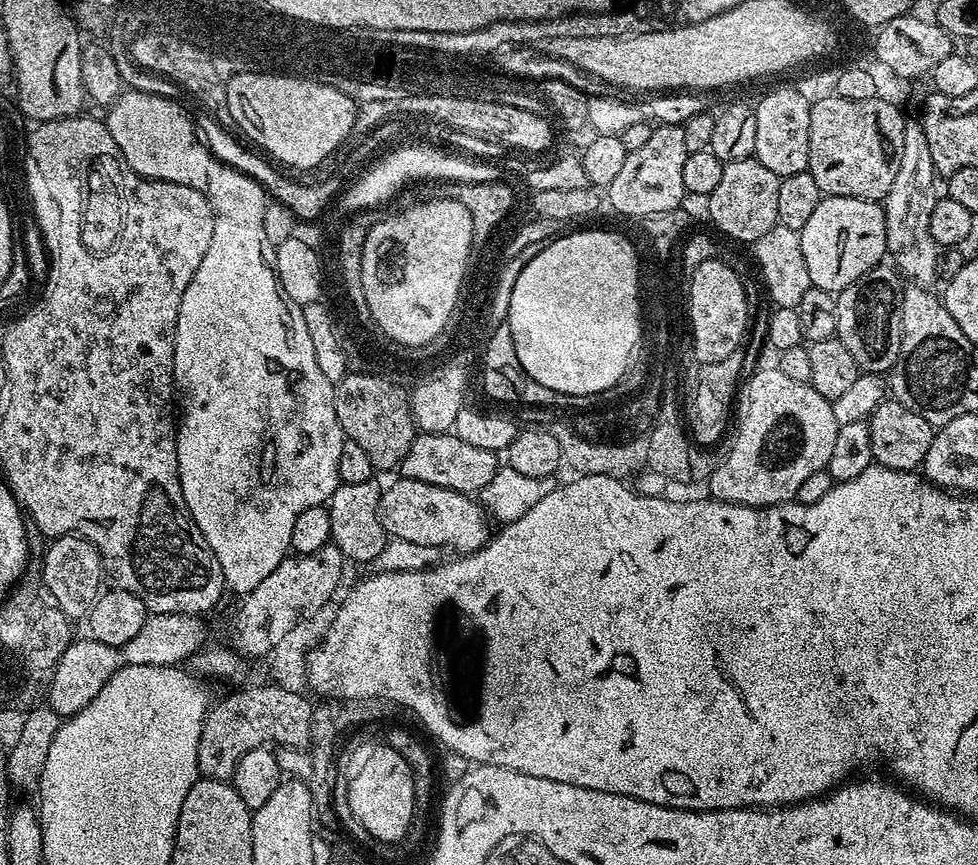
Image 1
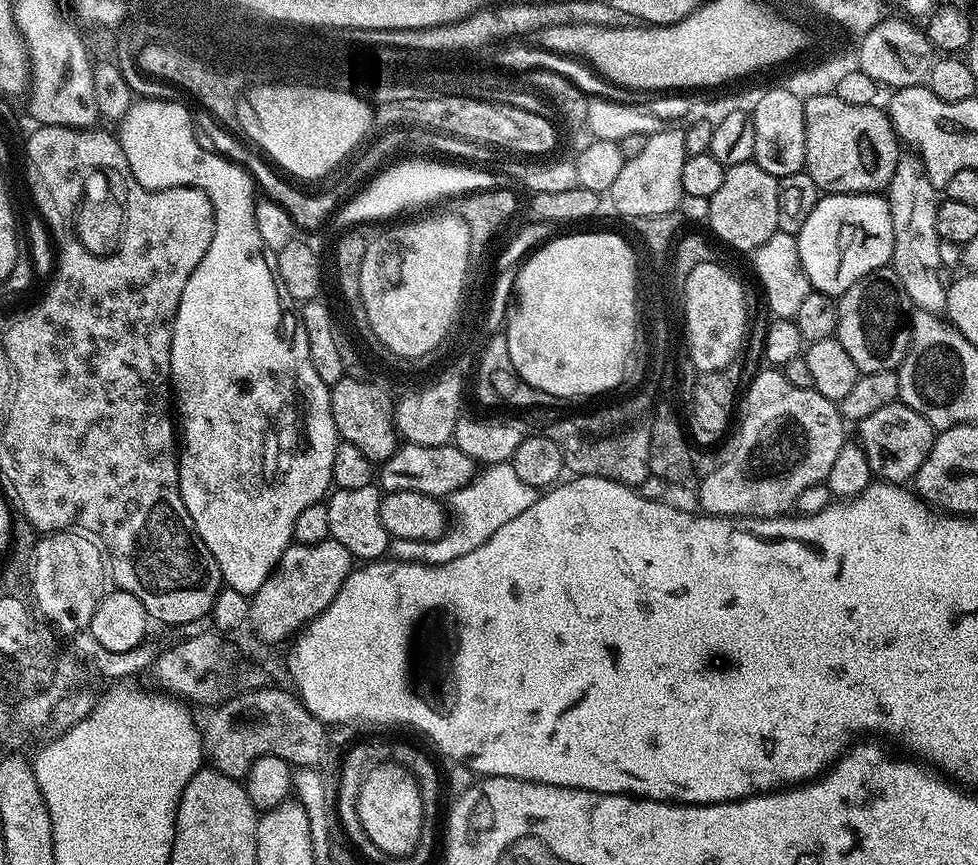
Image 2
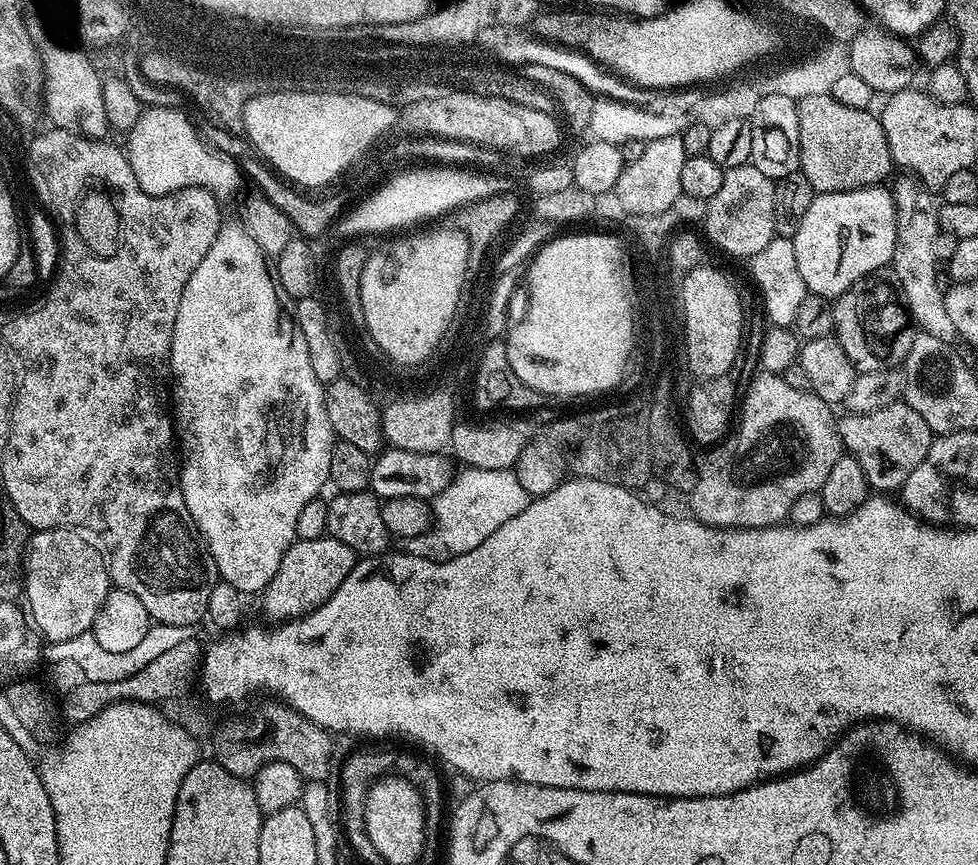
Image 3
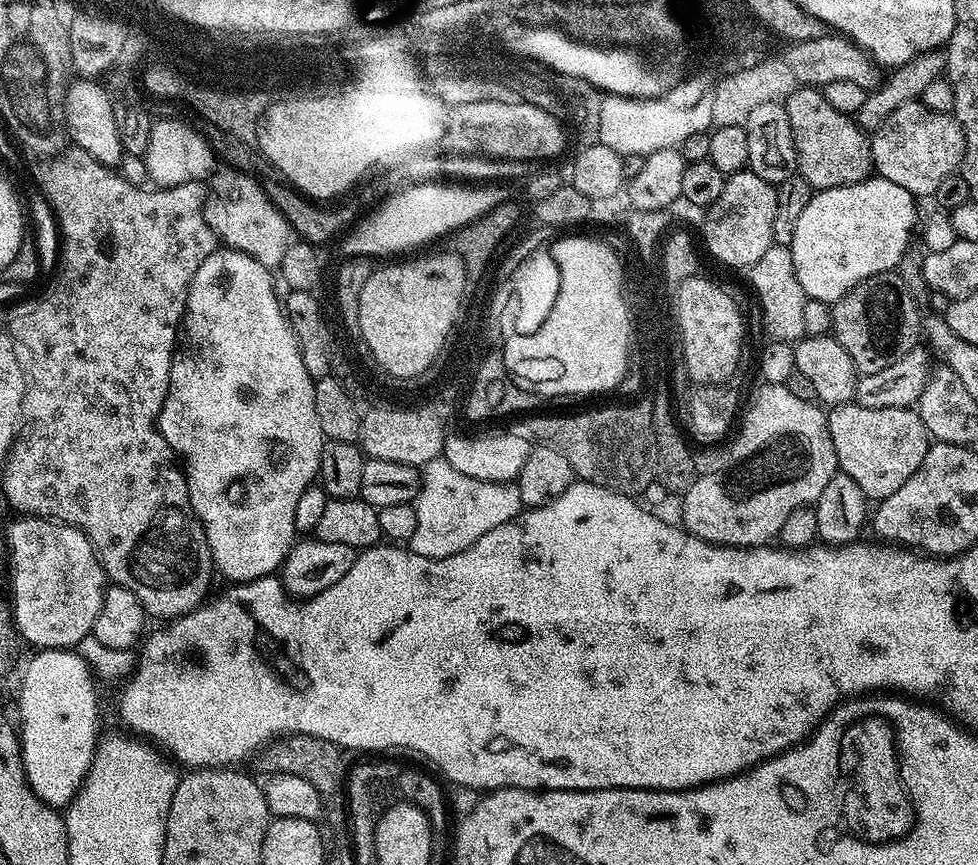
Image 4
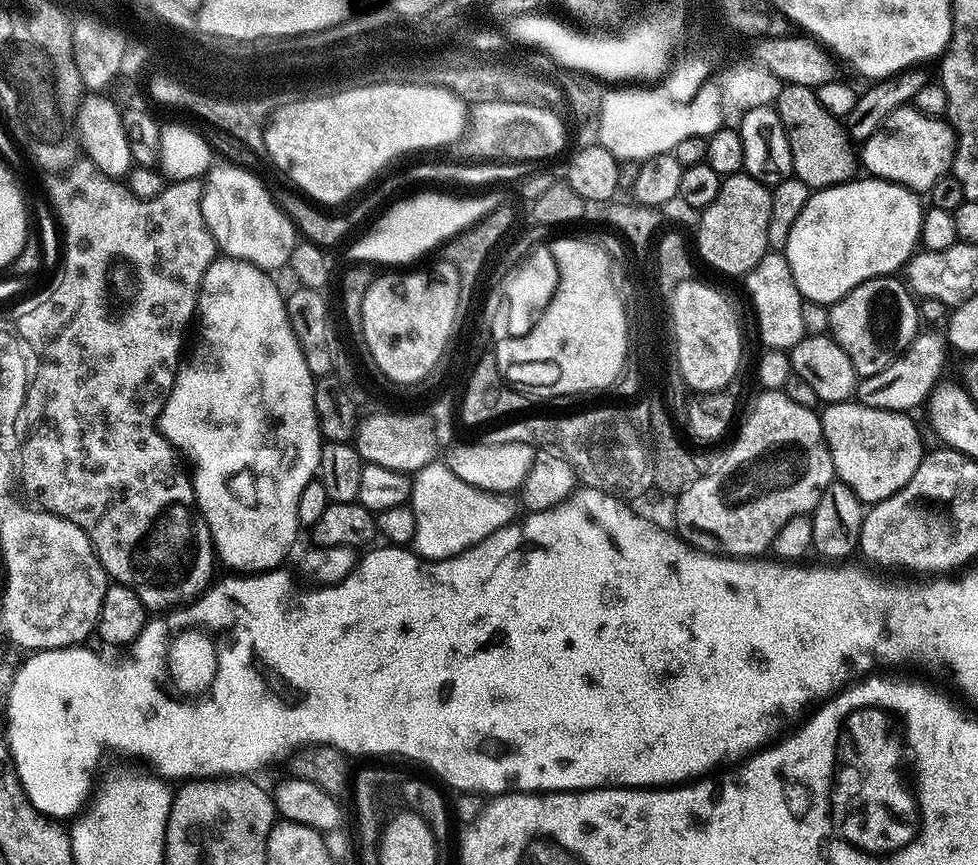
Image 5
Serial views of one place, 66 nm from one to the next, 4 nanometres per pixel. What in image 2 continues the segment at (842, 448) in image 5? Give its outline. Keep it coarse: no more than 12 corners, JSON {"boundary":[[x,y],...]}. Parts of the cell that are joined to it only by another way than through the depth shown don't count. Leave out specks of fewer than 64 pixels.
{"boundary":[[899,402],[859,421],[873,477],[911,481],[934,430]]}

